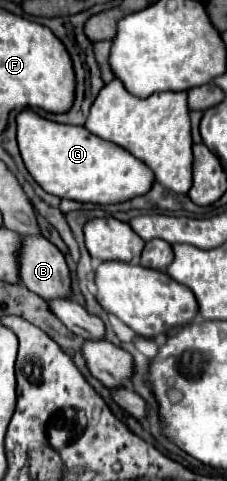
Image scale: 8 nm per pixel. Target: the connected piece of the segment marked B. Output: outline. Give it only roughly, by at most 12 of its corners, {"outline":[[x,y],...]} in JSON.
{"outline":[[23,237],[21,281],[45,301],[71,297],[65,257]]}

